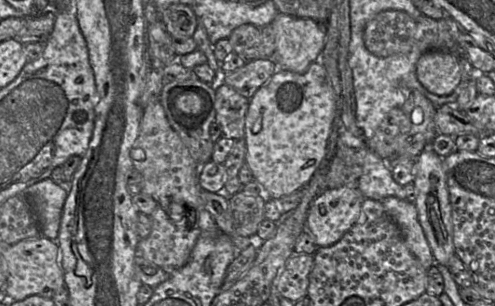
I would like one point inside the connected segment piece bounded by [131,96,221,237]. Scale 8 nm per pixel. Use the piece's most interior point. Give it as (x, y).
(169, 173)

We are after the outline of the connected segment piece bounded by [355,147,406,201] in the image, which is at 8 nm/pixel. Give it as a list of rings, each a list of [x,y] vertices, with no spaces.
[[[371,148],[355,149],[362,164],[358,188],[365,198],[382,201],[393,196],[406,199],[404,187],[392,177],[391,167]]]

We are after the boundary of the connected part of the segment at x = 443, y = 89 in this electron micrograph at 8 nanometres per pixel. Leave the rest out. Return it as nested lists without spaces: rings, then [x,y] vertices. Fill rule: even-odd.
[[[446,50],[424,52],[416,65],[417,79],[430,93],[448,96],[460,89],[461,68],[458,59]]]

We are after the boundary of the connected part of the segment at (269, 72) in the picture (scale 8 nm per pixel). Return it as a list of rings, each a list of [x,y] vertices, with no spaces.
[[[269,59],[245,62],[244,66],[232,72],[225,72],[224,82],[248,100],[278,70],[277,64]]]

